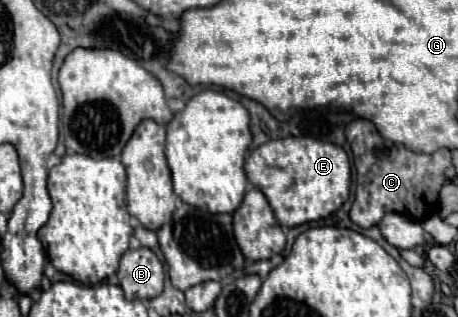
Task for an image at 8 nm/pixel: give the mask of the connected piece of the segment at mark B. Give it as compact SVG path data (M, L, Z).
M139 247L137 251L125 251L117 277L127 299L147 301L161 295L165 271L151 249Z

